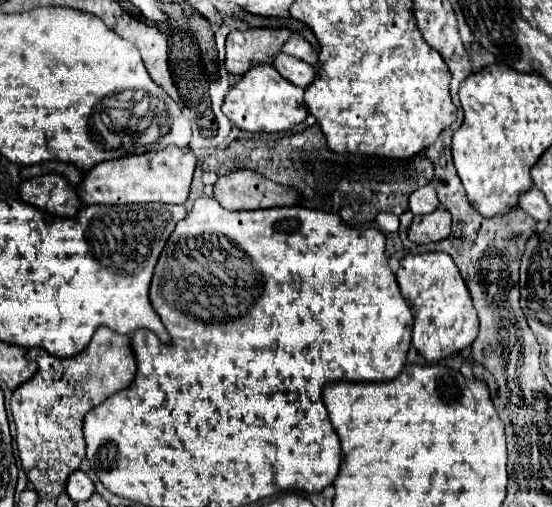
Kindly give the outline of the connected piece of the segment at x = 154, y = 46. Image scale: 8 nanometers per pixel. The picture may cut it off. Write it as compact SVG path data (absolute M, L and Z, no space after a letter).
M142 24L140 54L142 54L144 66L148 68L148 74L152 76L152 80L158 86L162 86L178 104L182 104L182 100L176 92L176 86L172 82L170 70L168 70L168 40L158 28Z

